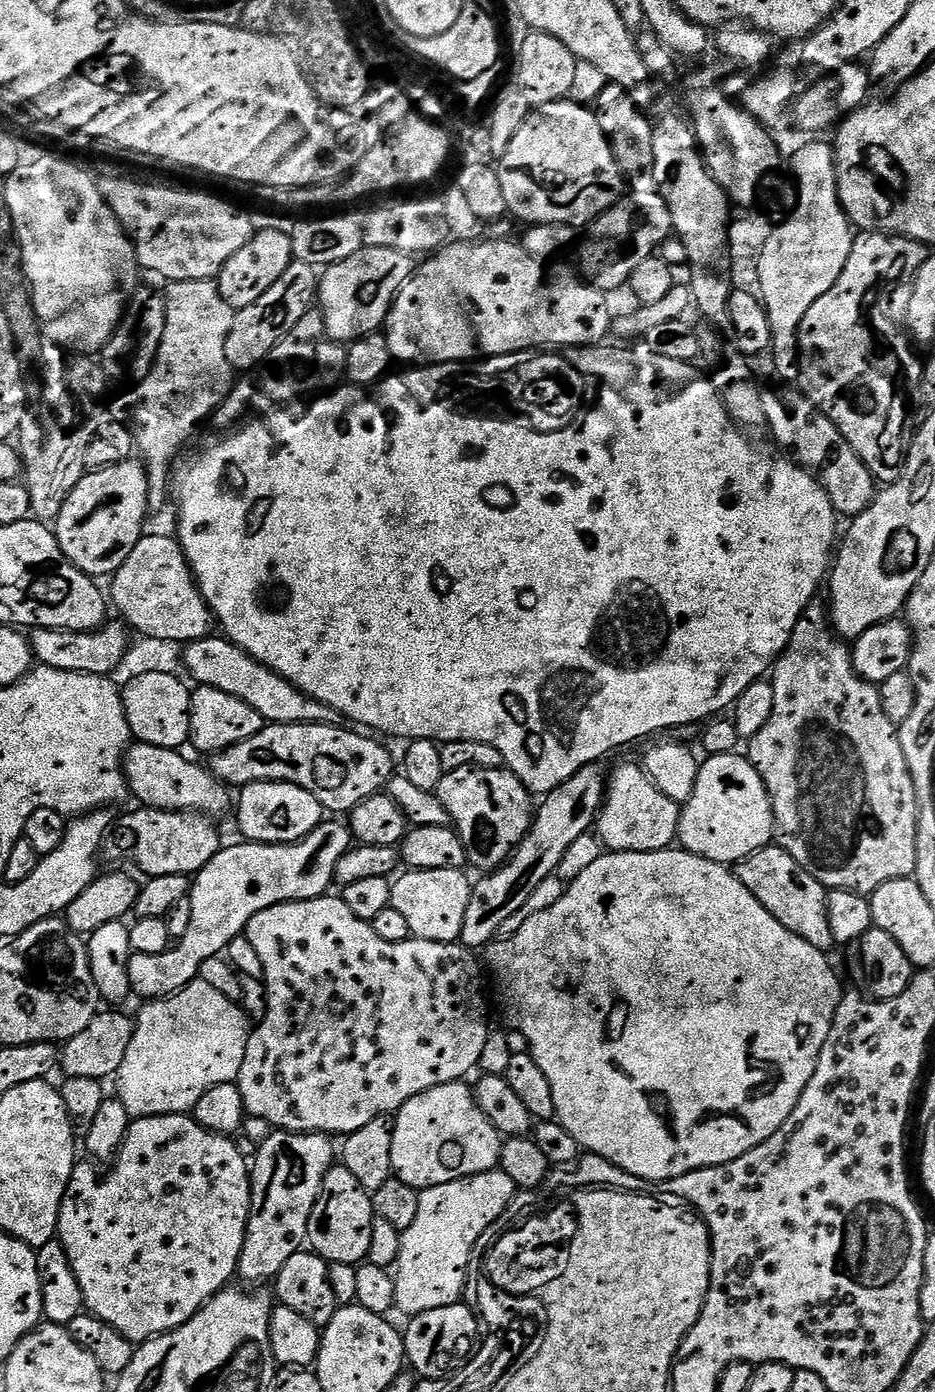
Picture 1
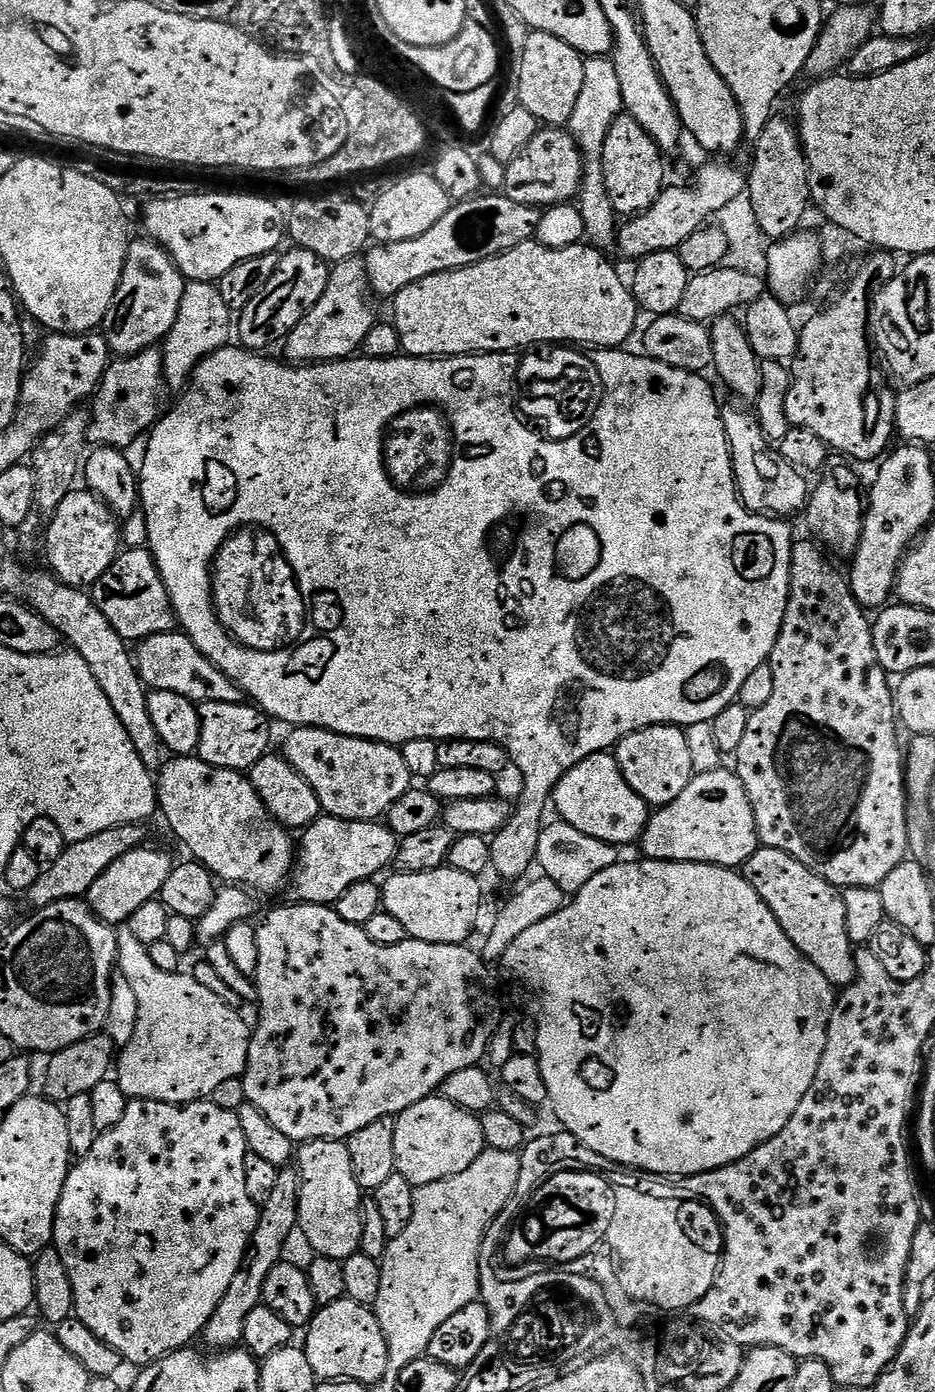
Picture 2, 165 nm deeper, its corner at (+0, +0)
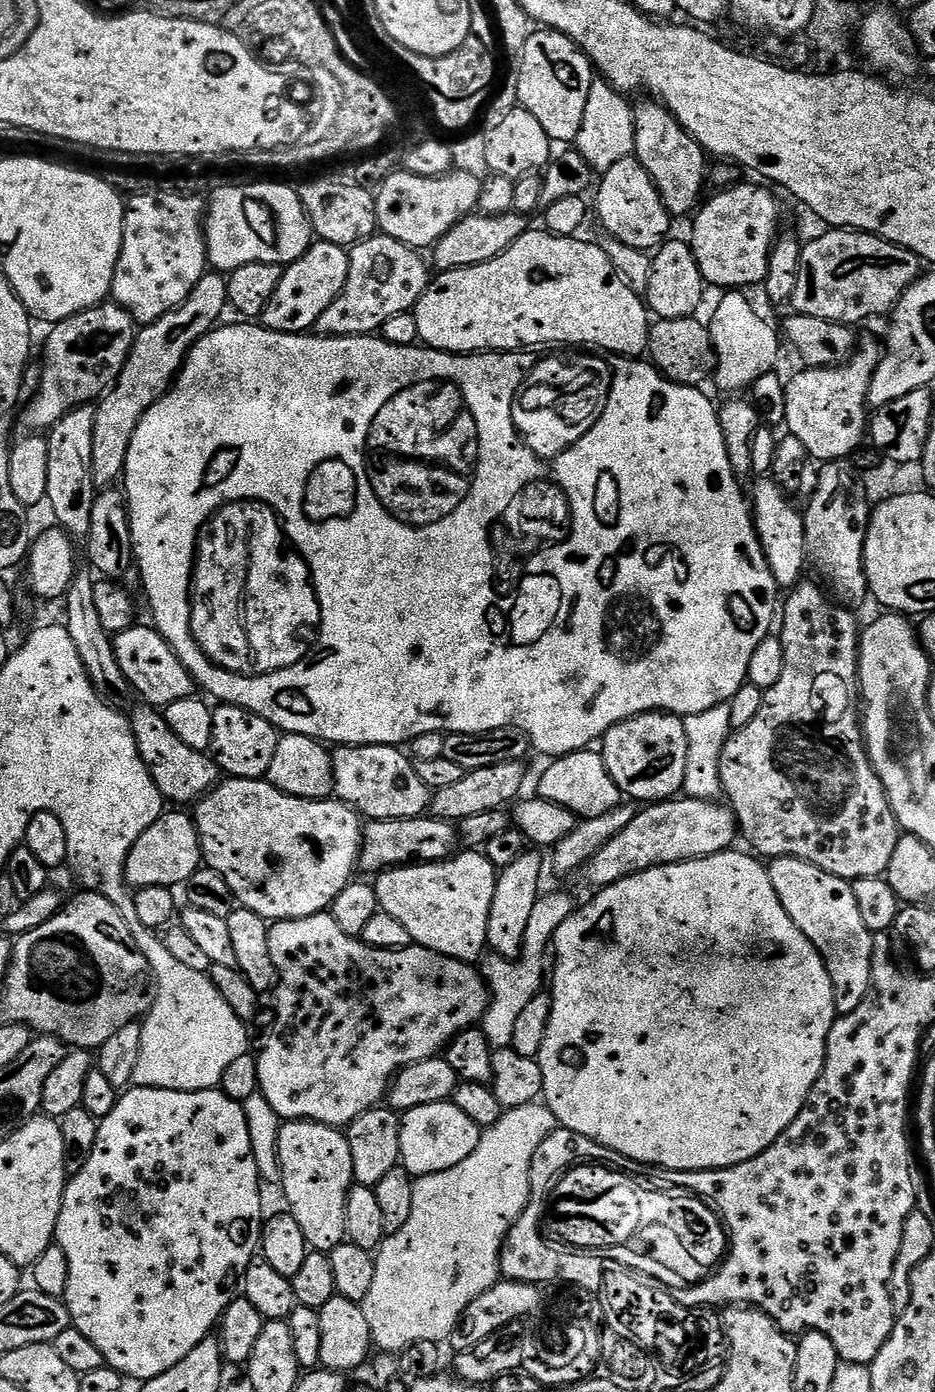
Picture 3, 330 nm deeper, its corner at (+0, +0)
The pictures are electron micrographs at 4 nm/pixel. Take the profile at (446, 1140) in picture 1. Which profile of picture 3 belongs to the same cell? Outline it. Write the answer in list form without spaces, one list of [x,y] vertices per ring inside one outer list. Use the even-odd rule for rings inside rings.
[[[455,1102],[418,1106],[403,1113],[400,1122],[400,1164],[414,1178],[450,1170],[450,1166],[458,1166],[462,1158],[474,1154],[481,1131],[470,1118],[466,1118],[466,1114],[462,1114],[462,1110],[458,1110]]]

